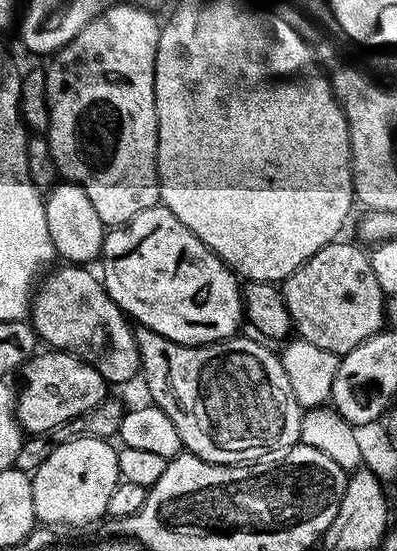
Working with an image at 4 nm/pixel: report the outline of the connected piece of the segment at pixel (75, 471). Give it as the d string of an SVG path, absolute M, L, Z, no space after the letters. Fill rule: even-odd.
M91 436L66 438L32 473L32 506L36 506L39 521L46 526L94 526L106 516L108 498L119 483L118 448L111 441Z

